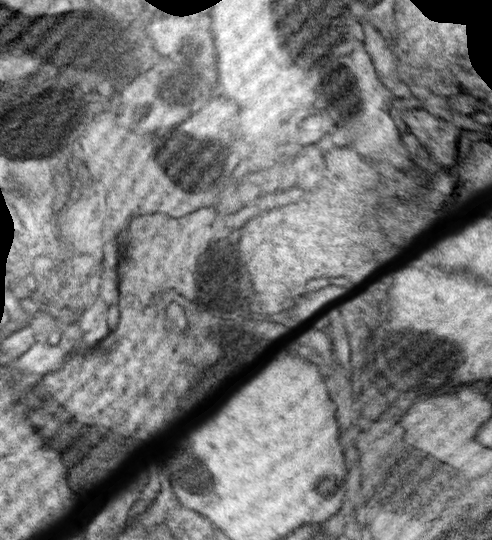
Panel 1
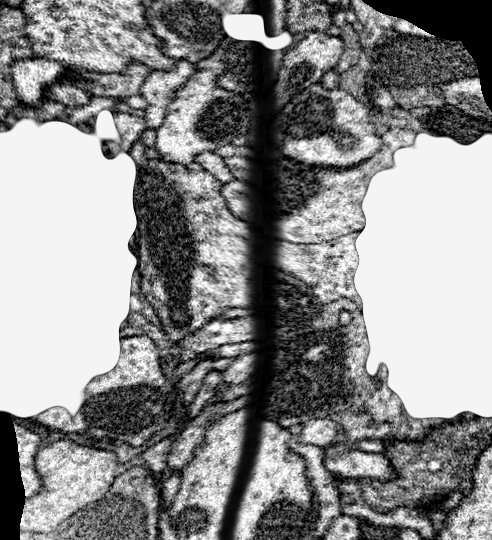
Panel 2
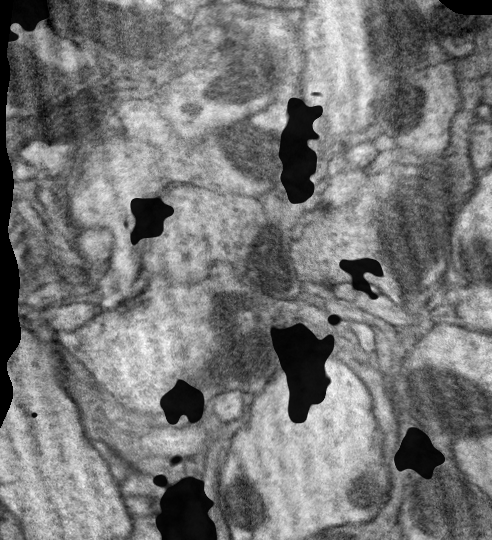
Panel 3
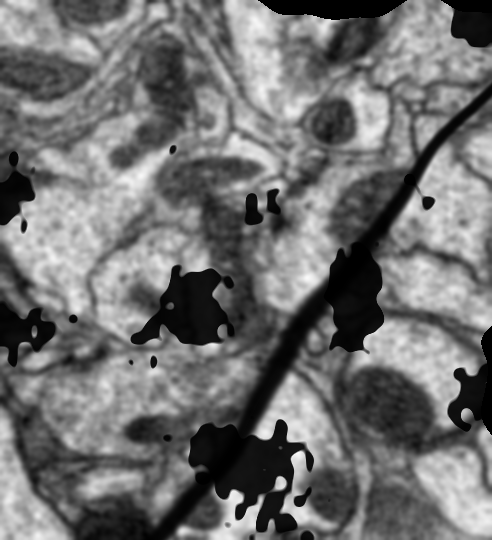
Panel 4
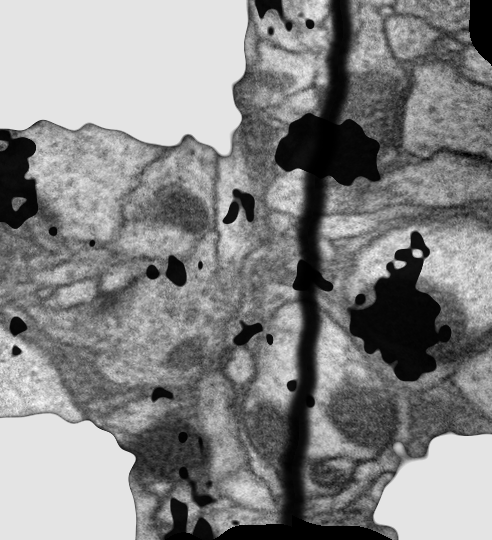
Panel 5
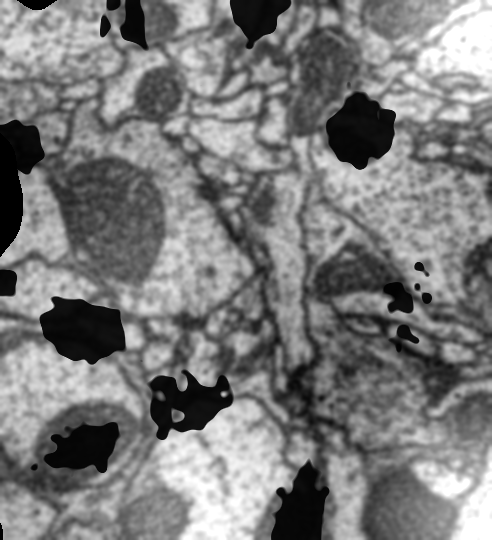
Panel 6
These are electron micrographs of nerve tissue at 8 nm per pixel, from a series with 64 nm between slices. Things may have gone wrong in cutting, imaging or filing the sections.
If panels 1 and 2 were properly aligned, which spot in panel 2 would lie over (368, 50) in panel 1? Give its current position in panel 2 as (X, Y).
(186, 80)

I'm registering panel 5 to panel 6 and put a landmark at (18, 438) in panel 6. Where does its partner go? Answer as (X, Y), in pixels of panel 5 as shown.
(480, 309)

